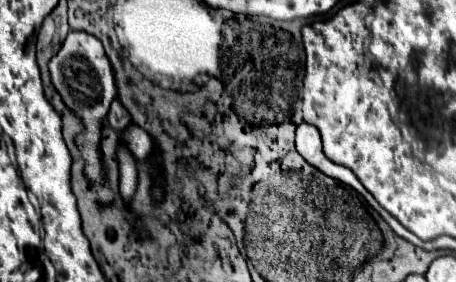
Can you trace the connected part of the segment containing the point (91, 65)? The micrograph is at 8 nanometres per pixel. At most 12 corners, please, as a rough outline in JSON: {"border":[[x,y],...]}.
{"border":[[70,30],[52,84],[84,118],[78,146],[106,204],[98,134],[116,96],[102,42]]}

